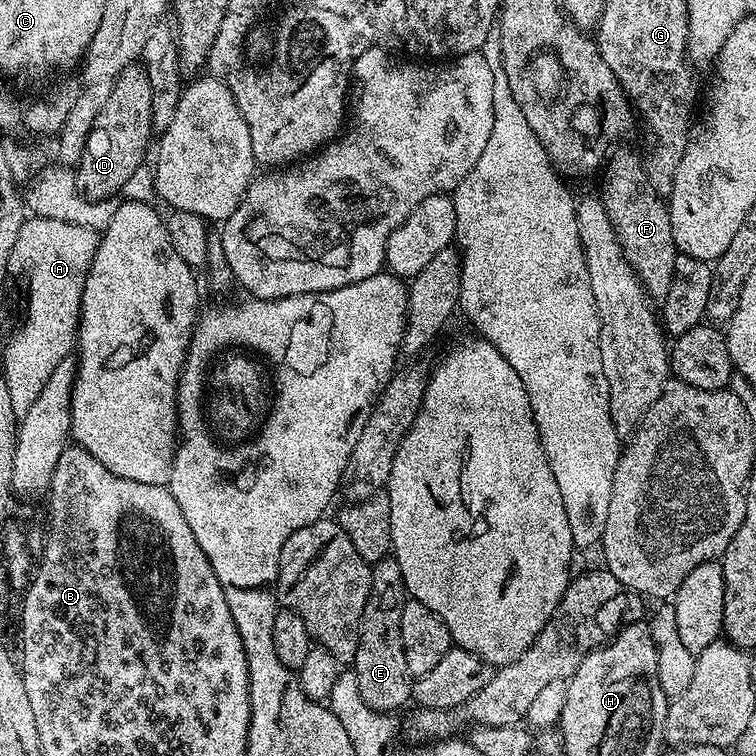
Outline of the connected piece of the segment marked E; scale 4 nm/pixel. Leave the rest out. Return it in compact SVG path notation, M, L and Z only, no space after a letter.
M395 558L379 560L378 563L371 565L371 569L370 594L362 610L356 656L350 664L356 674L362 702L366 702L370 710L396 714L404 703L412 700L414 683L414 678L406 666L406 650L402 650L400 627L402 610L406 603L404 579Z

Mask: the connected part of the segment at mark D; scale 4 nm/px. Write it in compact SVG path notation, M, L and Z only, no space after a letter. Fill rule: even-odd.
M135 63L124 68L118 82L114 82L110 98L102 105L98 118L94 118L94 126L86 138L82 158L75 169L76 185L87 200L105 202L112 195L120 194L130 174L145 163L144 155L150 152L148 139L152 140L153 136L150 78L146 78L143 66Z

